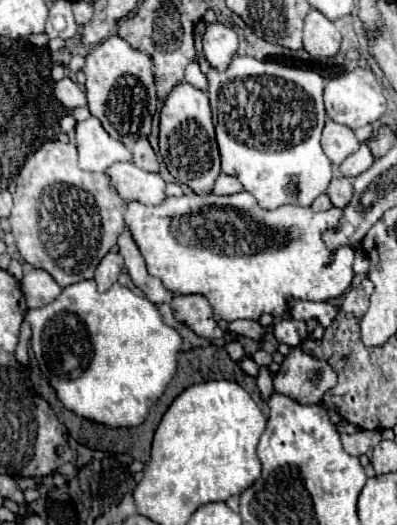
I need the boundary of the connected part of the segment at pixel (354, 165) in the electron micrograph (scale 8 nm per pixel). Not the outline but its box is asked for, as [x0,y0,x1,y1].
[339,144,375,178]

